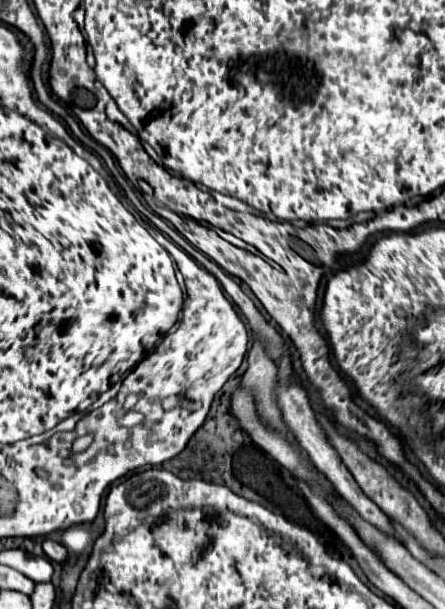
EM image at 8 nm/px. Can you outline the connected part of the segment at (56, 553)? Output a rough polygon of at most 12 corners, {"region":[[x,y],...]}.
{"region":[[44,540],[42,548],[50,560],[64,562],[66,548],[54,540]]}

